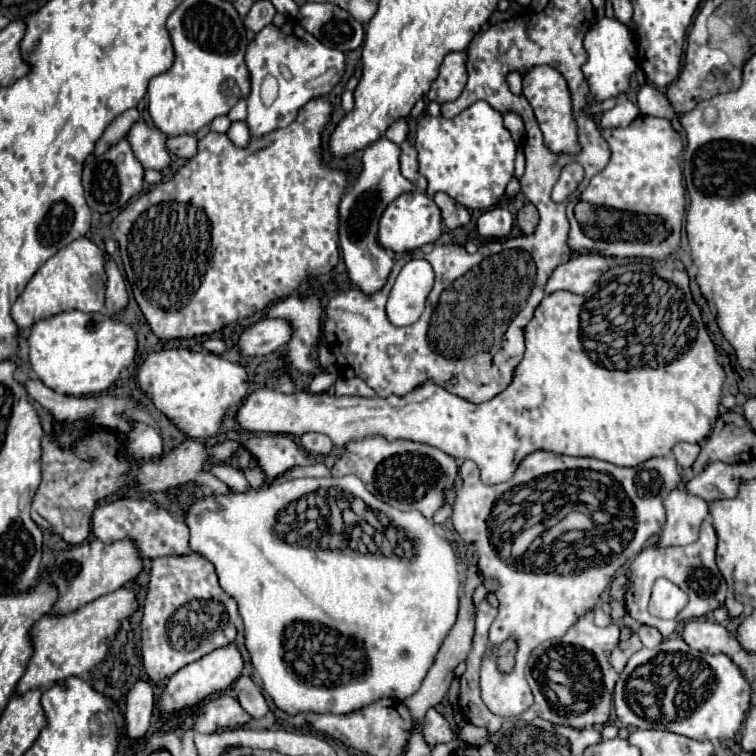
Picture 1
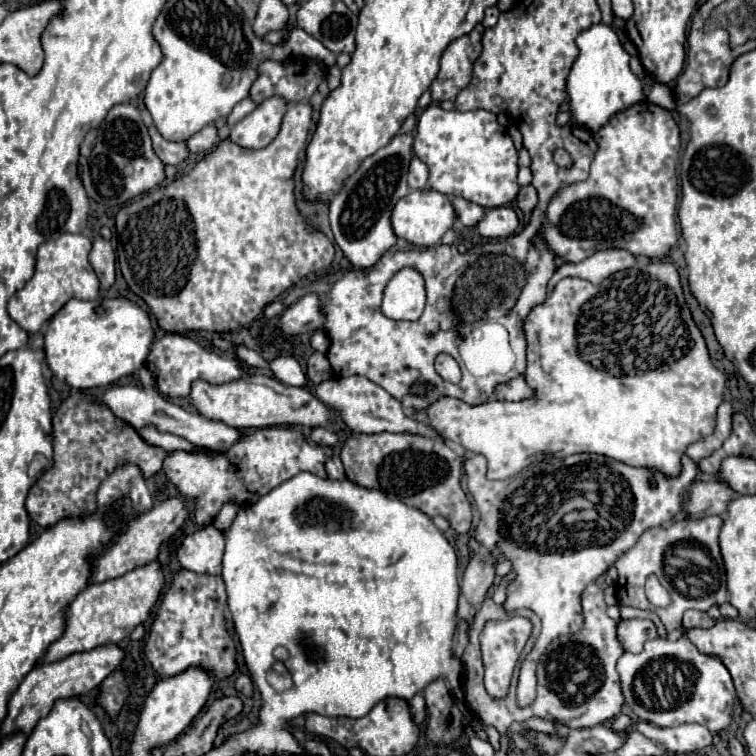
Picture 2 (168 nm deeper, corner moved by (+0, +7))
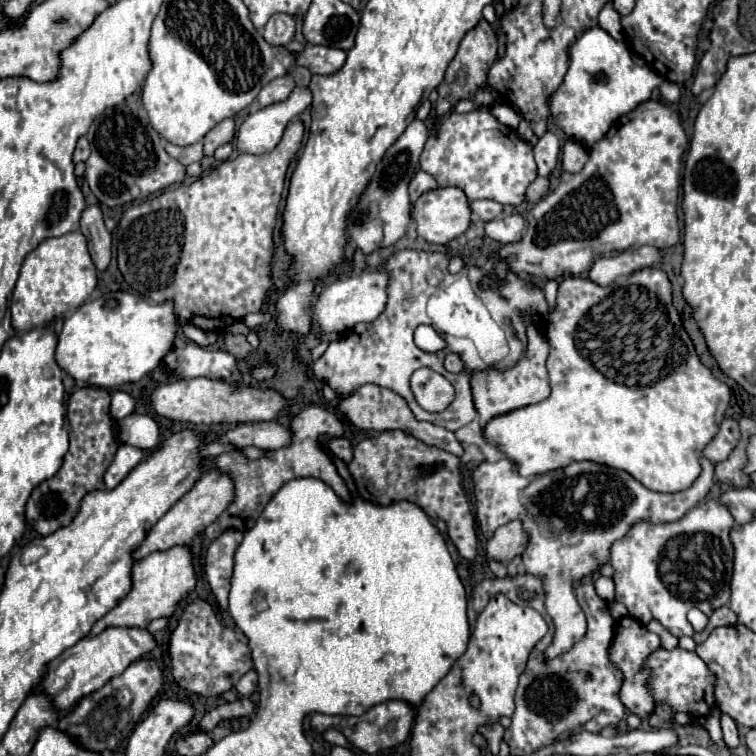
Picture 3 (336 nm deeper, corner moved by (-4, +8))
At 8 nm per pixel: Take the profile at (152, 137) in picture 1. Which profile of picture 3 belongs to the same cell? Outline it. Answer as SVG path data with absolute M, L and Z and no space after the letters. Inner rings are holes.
M166 142L164 148L166 148L166 152L168 152L172 158L176 158L178 162L182 162L184 166L186 166L186 164L192 164L192 162L200 162L202 156L204 156L200 142L198 142L198 144L190 144L190 146L176 146L176 144Z

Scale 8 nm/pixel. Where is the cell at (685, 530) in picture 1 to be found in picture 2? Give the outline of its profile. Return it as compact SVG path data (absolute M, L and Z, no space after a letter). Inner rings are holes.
M696 481L690 487L690 495L684 503L684 509L690 517L706 517L706 515L724 515L728 503L736 497L736 491L720 481Z

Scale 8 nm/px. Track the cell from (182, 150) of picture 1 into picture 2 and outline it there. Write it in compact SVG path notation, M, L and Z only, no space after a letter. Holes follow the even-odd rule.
M206 125L200 133L196 133L194 137L190 137L186 141L186 145L188 145L190 153L204 155L204 153L208 153L214 147L216 141L218 141L218 129L214 125Z

